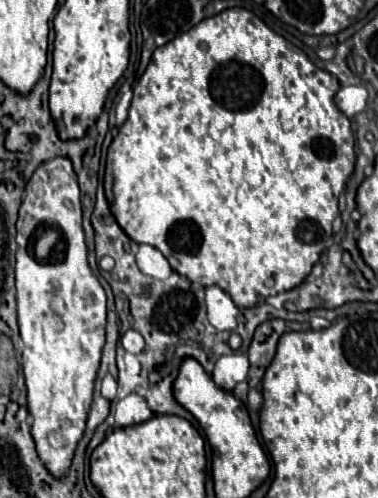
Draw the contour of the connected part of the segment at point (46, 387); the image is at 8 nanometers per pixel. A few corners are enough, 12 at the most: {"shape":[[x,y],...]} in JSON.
{"shape":[[69,158],[17,220],[31,436],[61,480],[105,344]]}

